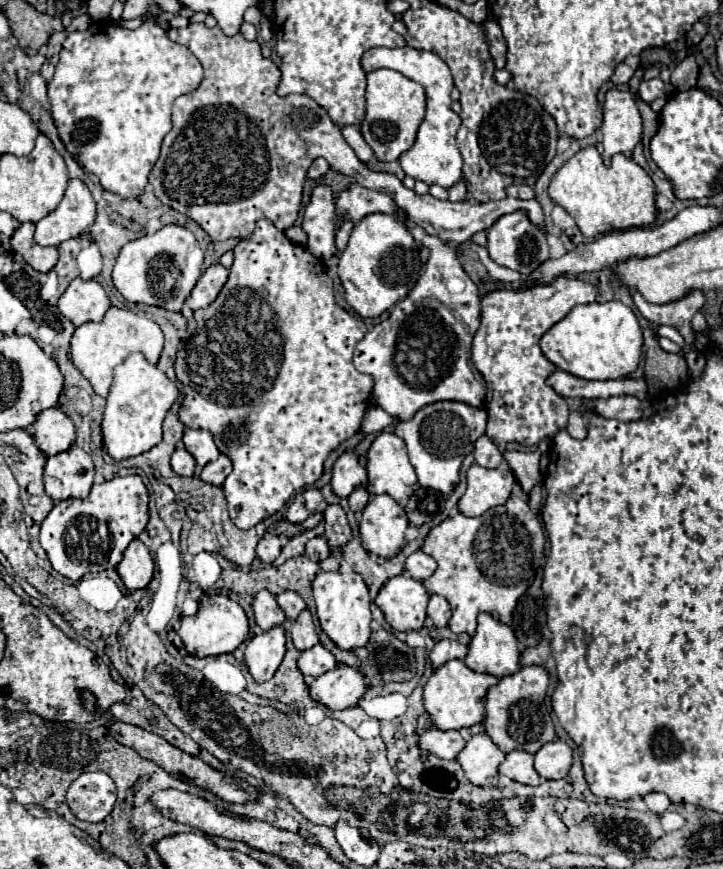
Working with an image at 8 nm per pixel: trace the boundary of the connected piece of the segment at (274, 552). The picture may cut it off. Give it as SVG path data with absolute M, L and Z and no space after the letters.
M266 534L266 536L258 542L258 546L256 546L256 554L258 554L258 558L260 558L262 562L270 564L270 562L274 562L274 560L280 556L280 548L282 548L280 538L278 538L278 536L272 536L272 534Z

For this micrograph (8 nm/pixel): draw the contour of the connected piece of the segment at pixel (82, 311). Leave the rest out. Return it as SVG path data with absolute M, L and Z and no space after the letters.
M76 278L60 296L58 308L70 322L80 326L90 320L100 322L110 308L110 300L98 280Z

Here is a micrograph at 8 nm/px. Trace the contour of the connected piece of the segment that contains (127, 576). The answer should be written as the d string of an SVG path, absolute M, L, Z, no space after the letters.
M132 540L116 570L128 590L146 588L154 576L154 560L150 550L140 540Z

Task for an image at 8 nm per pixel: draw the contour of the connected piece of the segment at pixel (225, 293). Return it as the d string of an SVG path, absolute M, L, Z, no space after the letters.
M258 220L256 230L252 234L250 240L240 240L238 246L234 248L234 264L230 268L230 278L224 284L222 292L218 294L218 298L202 310L194 312L194 332L188 340L184 340L178 348L178 358L176 358L176 376L178 380L184 384L184 402L180 408L180 420L188 426L188 428L202 428L202 430L210 430L214 434L216 446L222 454L232 458L234 470L228 474L228 478L222 484L224 496L228 500L228 514L230 520L240 528L240 530L250 530L254 528L258 522L266 520L268 516L272 516L274 512L278 512L284 502L294 496L302 486L314 484L322 472L324 472L324 460L328 458L328 454L346 438L350 438L352 434L356 434L360 430L360 422L364 418L366 412L366 402L372 394L372 380L370 376L358 372L354 368L352 356L354 356L354 348L356 344L366 336L368 326L356 318L350 316L346 310L342 310L336 300L334 300L334 290L332 290L332 278L326 274L324 262L318 260L316 256L312 256L304 246L292 244L284 232L280 232L278 228L274 228L274 224L270 224L268 220Z

